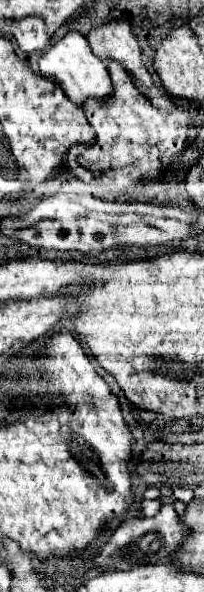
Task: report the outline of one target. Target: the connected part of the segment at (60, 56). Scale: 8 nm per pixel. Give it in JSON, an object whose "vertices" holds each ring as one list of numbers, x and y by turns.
{"vertices":[[77,30,67,32,57,44,53,44,47,52,43,52,39,60,39,68,41,68,41,76,55,82,67,94,67,98,71,98,77,106,83,106,87,98,105,100,113,94,111,78,105,64,93,54,91,46,87,46,87,38]]}

